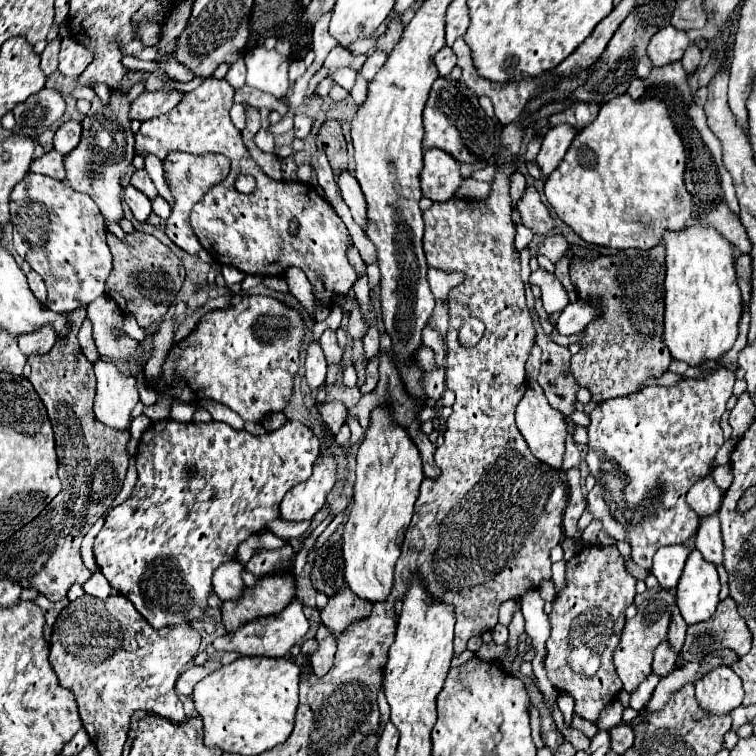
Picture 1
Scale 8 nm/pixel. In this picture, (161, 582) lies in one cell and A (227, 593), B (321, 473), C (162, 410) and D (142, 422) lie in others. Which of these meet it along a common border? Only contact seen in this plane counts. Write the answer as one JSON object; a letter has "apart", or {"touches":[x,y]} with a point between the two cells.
{"A":{"touches":[215,569]},"B":{"touches":[297,484]},"C":{"touches":[161,420]},"D":{"touches":[144,430]}}

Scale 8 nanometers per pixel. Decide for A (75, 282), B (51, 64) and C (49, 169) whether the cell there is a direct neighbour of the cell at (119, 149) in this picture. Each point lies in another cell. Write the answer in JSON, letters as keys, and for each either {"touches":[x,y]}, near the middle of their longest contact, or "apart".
{"A":{"touches":[89,196]},"B":"apart","C":{"touches":[64,167]}}

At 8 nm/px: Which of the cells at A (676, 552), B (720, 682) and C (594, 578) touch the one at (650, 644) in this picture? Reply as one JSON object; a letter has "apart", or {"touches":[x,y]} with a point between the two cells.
{"A":{"touches":[666,588]},"B":"apart","C":{"touches":[612,657]}}

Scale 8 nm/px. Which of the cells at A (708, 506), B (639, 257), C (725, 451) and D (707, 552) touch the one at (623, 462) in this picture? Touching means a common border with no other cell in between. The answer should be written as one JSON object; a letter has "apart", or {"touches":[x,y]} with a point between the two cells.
{"A":{"touches":[689,489]},"B":{"touches":[619,396]},"C":{"touches":[716,452]},"D":{"touches":[697,526]}}

